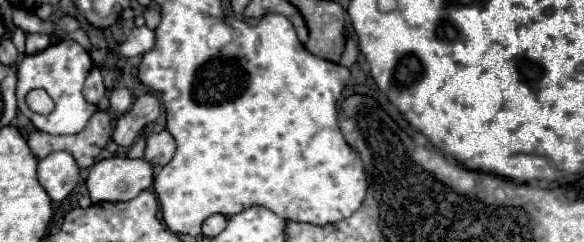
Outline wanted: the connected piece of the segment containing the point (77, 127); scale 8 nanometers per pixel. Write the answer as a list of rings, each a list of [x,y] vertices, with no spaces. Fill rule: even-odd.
[[[59,41],[49,45],[45,51],[35,53],[35,55],[25,55],[21,59],[21,63],[17,65],[17,77],[19,77],[19,85],[17,85],[17,105],[19,111],[31,119],[31,123],[45,133],[51,135],[71,135],[71,133],[79,133],[83,129],[83,125],[87,125],[87,121],[91,119],[91,113],[97,111],[95,105],[87,103],[83,97],[83,83],[85,77],[91,71],[91,57],[89,53],[75,41]],[[33,89],[43,89],[49,93],[49,97],[55,103],[55,109],[49,115],[39,115],[35,111],[31,111],[25,103],[25,97],[29,91]]]

